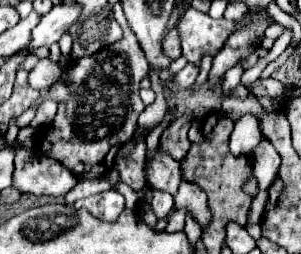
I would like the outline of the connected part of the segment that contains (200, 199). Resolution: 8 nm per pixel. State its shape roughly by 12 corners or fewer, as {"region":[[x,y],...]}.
{"region":[[182,182],[174,196],[202,228],[212,222],[208,198],[196,184]]}

